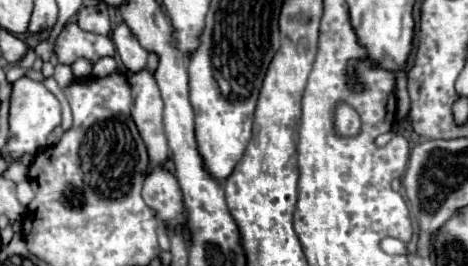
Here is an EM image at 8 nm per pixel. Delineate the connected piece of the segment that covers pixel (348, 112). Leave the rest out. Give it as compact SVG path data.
M347 103L339 105L339 135L349 137L349 135L357 135L359 131L359 115L353 107L349 107Z

